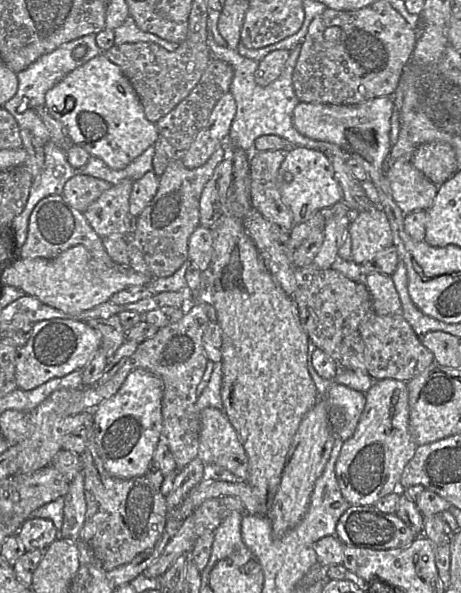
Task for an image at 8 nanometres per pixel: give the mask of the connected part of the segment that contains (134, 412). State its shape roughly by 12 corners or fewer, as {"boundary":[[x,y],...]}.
{"boundary":[[131,371],[93,410],[106,472],[145,476],[162,436],[162,379]]}

